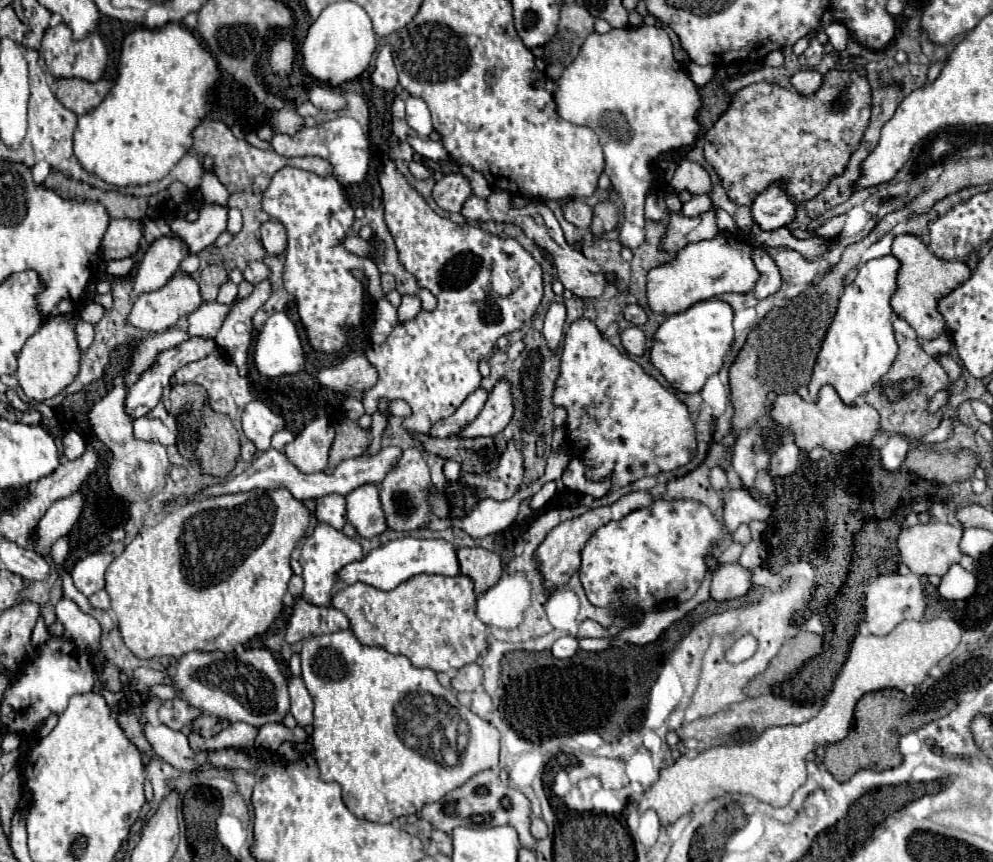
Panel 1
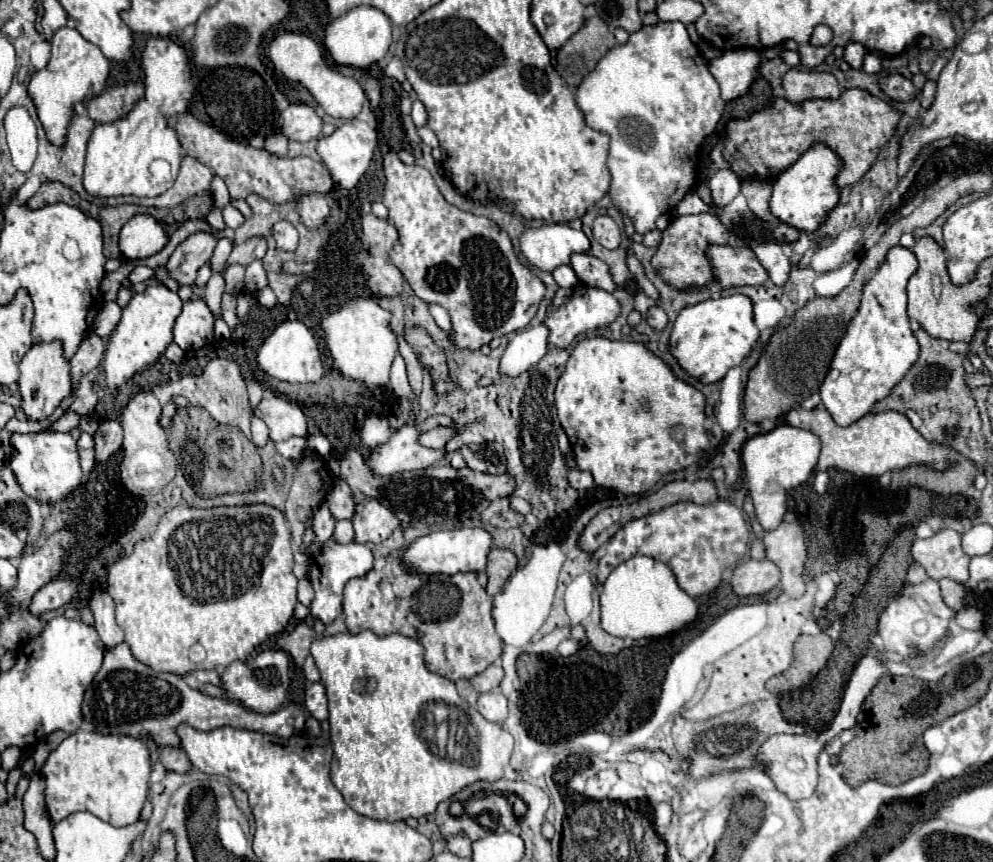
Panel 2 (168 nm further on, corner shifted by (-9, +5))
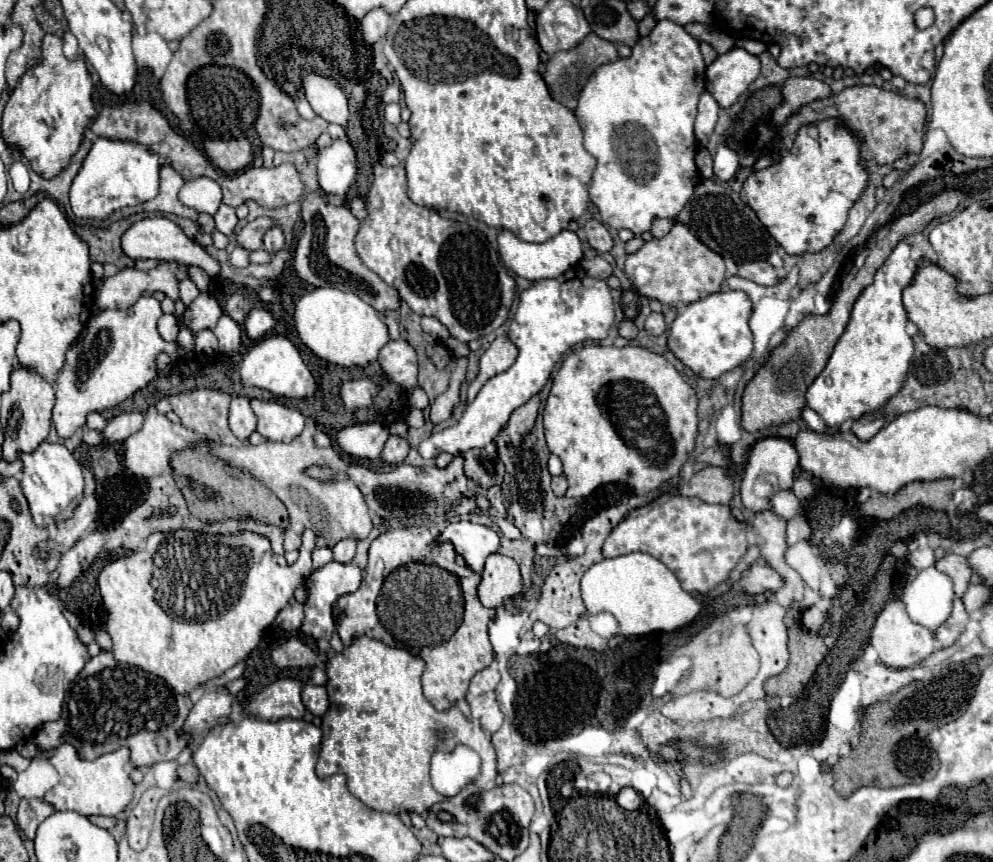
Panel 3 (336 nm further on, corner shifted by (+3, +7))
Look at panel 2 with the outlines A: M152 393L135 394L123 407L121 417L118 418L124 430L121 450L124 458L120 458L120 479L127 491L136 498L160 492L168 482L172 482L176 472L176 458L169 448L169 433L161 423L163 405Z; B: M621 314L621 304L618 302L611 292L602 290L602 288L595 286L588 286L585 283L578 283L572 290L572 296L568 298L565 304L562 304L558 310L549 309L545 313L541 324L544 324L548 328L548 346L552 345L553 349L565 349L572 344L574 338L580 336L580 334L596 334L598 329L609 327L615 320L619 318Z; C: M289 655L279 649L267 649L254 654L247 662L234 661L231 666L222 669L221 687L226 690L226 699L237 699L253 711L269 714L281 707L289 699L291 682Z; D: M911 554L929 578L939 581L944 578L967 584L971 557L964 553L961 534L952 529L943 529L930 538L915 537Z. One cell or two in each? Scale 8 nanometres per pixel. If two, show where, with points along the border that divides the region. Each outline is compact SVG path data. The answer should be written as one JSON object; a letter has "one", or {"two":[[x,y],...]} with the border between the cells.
{"A":"one","B":"one","C":"one","D":"one"}

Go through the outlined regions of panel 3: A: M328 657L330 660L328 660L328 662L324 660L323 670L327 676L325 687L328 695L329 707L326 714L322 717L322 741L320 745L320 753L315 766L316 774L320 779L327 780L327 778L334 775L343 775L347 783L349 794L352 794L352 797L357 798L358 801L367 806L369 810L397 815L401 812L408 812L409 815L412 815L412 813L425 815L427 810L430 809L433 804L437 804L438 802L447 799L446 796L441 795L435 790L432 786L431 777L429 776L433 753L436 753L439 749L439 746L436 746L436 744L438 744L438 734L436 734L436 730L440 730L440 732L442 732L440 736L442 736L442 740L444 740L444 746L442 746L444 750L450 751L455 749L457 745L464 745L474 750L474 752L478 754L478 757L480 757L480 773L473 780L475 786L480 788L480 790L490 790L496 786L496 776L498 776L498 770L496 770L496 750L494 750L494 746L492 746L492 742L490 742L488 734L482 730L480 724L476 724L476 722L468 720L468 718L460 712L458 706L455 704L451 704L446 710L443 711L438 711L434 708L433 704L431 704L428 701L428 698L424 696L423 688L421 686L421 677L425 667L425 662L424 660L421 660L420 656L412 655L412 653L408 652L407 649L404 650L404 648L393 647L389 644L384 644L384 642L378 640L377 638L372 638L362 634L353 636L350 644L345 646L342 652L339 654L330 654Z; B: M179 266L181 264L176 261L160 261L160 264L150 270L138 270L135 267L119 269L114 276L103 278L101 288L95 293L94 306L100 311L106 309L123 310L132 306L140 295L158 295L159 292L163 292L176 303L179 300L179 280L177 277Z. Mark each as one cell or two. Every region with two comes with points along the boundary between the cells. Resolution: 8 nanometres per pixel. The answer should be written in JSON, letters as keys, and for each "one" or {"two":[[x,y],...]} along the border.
{"A":"one","B":"one"}

